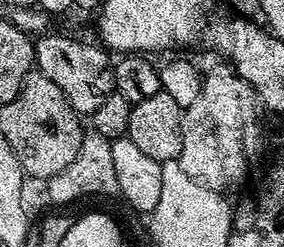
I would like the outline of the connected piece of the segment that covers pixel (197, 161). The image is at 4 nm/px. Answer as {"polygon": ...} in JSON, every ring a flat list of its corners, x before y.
{"polygon":[[224,62,205,71,204,82,194,102,183,111,182,150,179,152,179,168,187,177,207,189,224,192,238,183,248,172,262,148,262,105,253,87,241,78,231,65]]}

